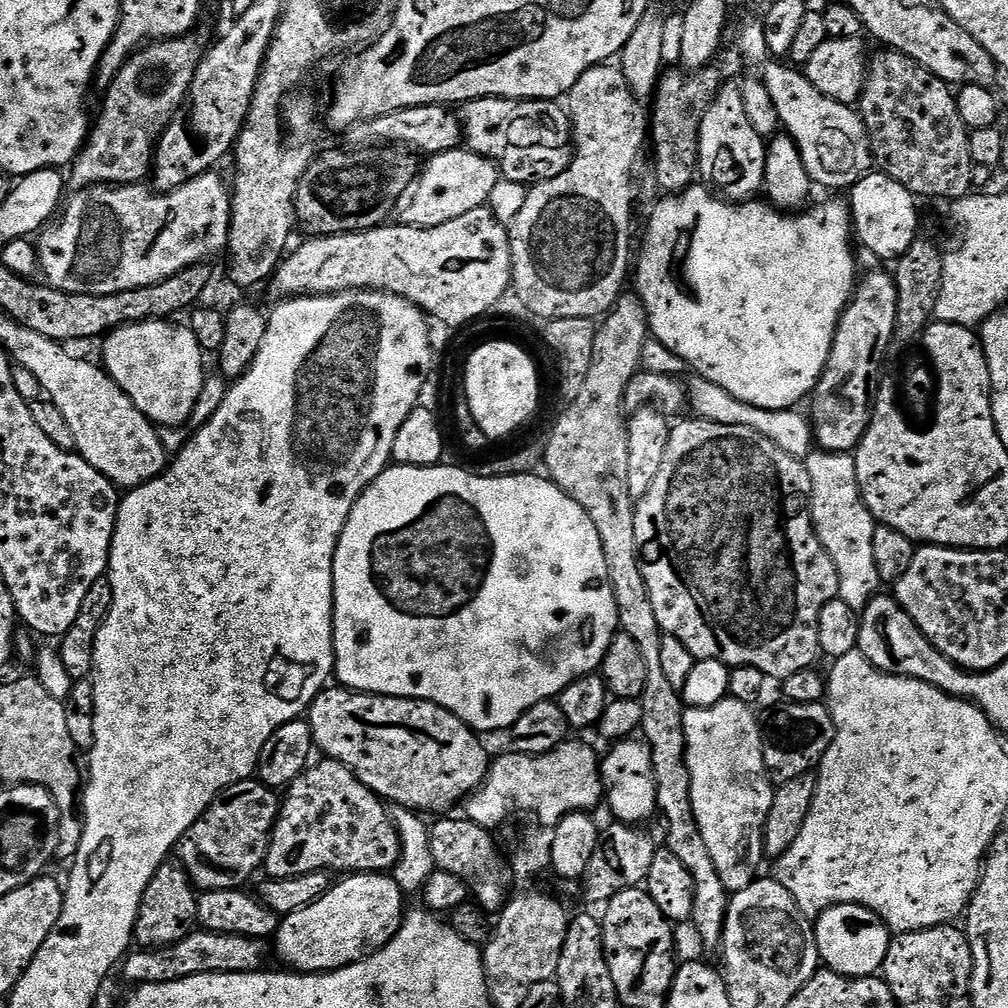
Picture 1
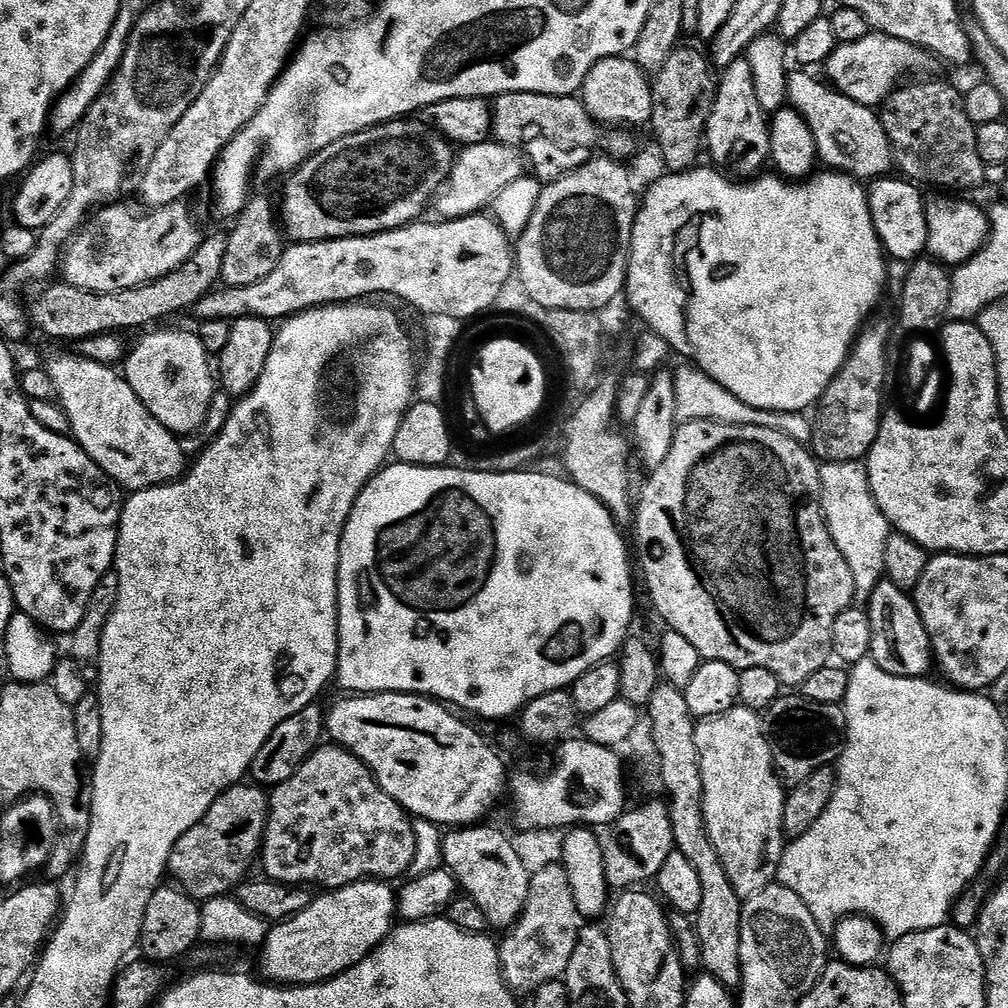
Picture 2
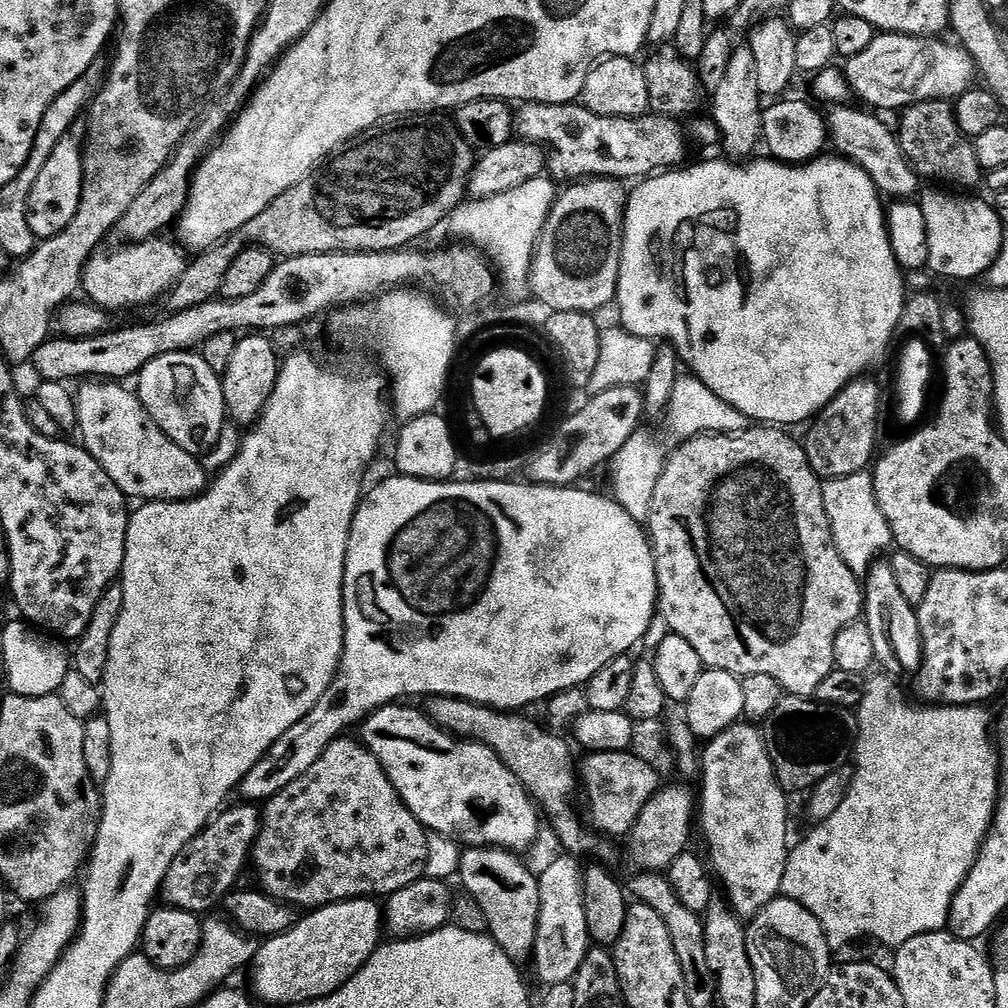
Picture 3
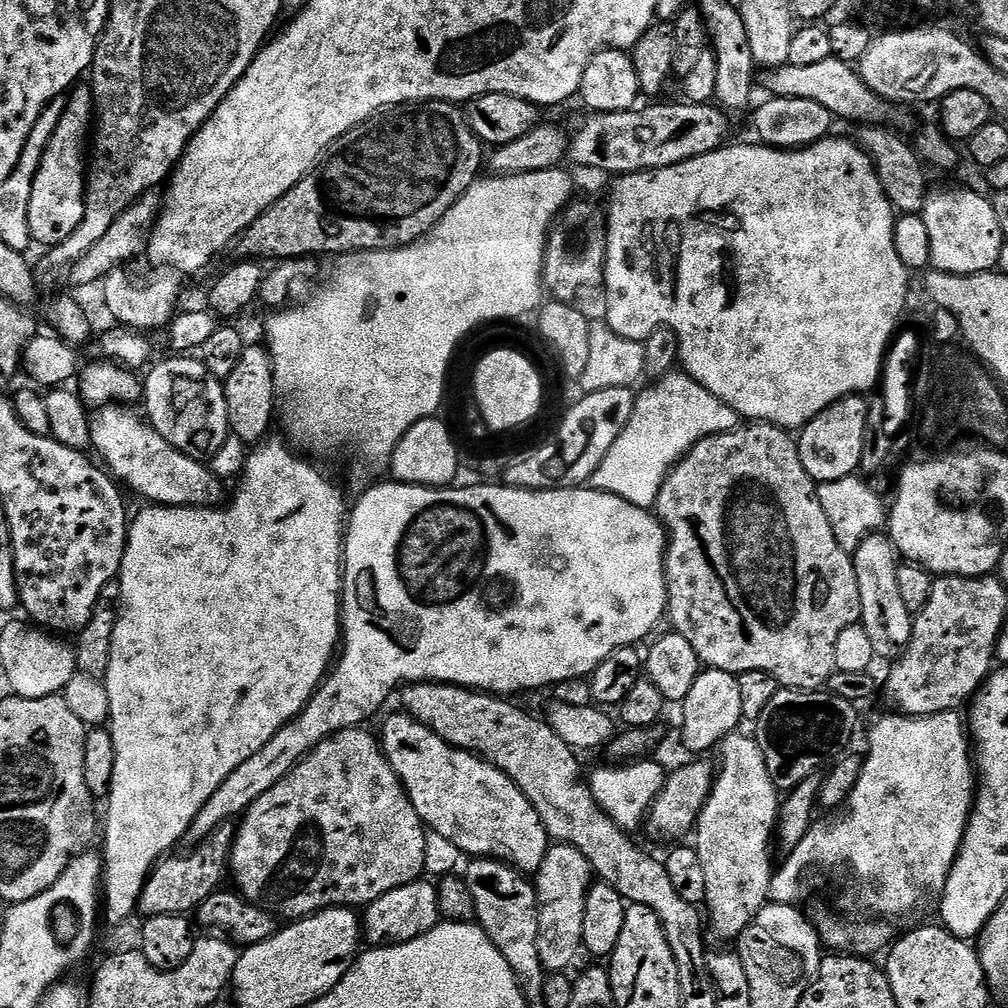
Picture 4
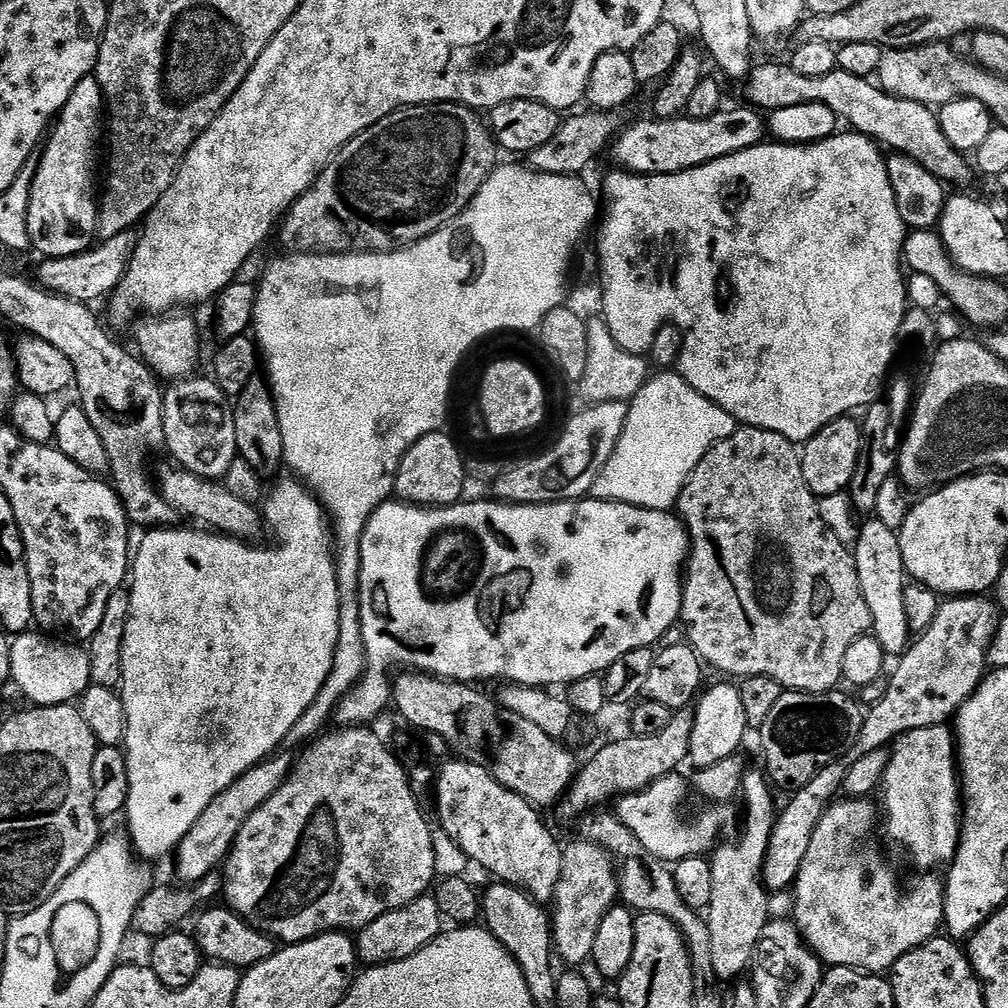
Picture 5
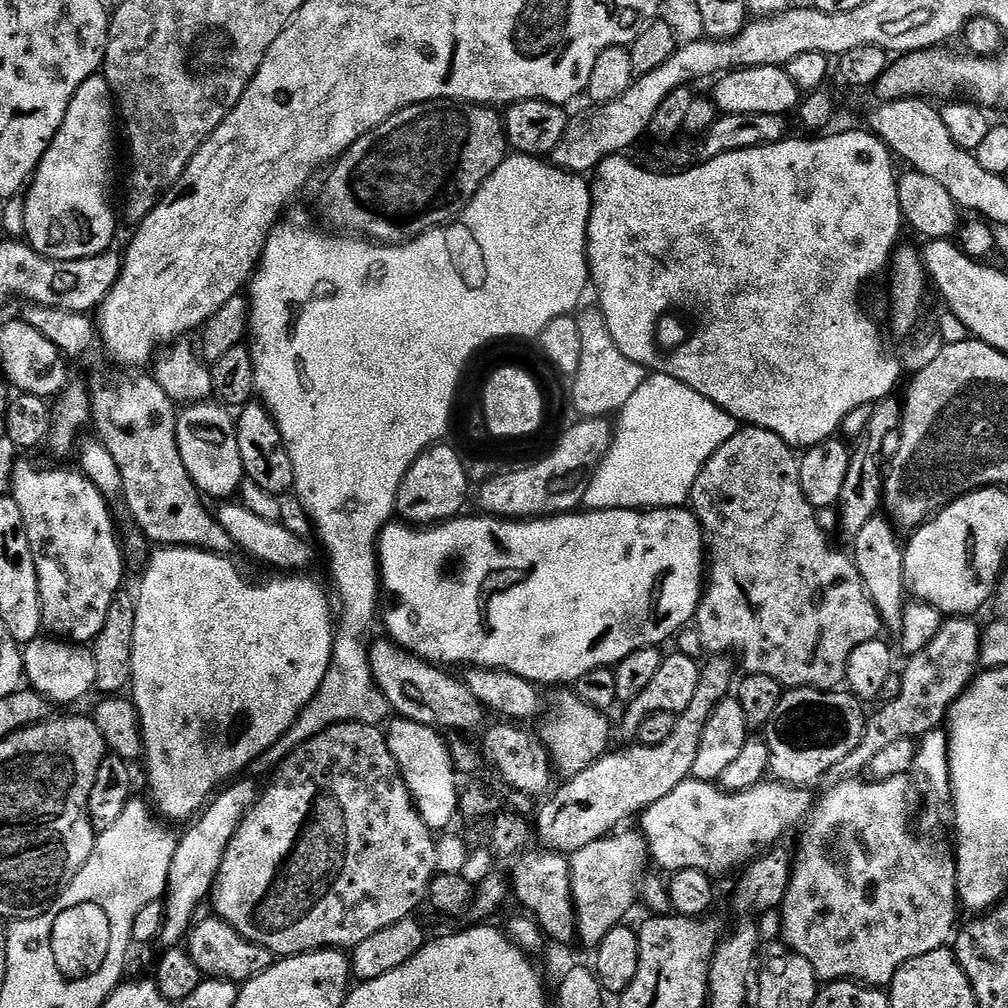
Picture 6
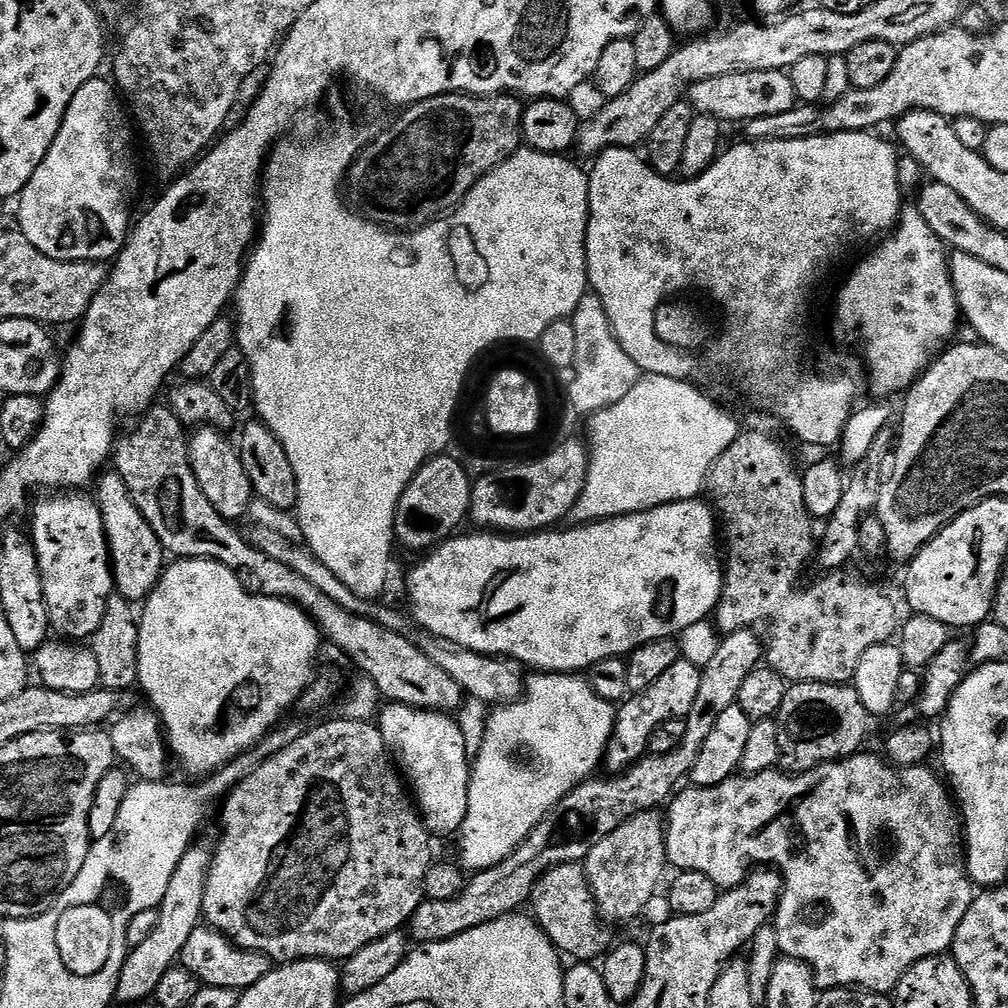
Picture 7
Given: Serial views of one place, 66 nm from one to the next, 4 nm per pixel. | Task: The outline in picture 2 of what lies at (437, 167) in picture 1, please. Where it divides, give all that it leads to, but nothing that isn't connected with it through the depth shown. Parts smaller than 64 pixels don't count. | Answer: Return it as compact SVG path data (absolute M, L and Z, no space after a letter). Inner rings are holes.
M499 142L470 144L461 152L464 153L455 157L451 174L434 197L437 217L446 220L459 220L483 213L496 196L506 190L506 186L521 179L526 172L525 157L515 147Z

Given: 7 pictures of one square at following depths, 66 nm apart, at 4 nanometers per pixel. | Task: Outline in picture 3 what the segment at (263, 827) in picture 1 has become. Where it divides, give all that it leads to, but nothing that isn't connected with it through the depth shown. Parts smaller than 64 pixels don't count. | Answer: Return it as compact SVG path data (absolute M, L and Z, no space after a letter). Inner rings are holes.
M239 802L233 808L224 808L176 857L172 865L162 872L162 900L165 905L187 912L204 914L217 900L228 895L237 883L236 875L244 864L244 855L253 851L260 835L262 812L255 803Z

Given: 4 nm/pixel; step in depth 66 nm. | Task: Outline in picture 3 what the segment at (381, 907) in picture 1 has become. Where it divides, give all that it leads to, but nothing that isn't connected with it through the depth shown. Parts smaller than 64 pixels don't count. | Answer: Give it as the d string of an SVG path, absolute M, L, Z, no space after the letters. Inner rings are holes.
M372 898L339 900L336 904L325 904L323 908L309 911L301 915L296 923L282 934L267 937L257 947L256 957L252 959L250 965L253 988L251 991L268 1004L303 1005L310 1000L319 1000L329 992L336 991L348 977L353 976L371 958L382 943L380 928L382 932L382 908Z

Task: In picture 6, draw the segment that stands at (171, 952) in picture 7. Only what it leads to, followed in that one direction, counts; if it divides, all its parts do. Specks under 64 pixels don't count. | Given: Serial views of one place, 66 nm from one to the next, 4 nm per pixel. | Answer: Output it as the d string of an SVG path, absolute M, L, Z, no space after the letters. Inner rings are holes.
M240 778L229 783L187 825L187 827L189 826L188 833L185 836L181 835L177 839L174 858L170 862L168 891L166 899L163 901L164 925L159 938L161 945L179 945L187 937L188 929L192 927L197 919L198 913L196 911L199 910L200 903L203 900L205 903L211 897L212 888L218 878L218 870L222 866L222 858L226 858L226 850L230 846L238 826L244 820L244 815L256 805L258 799L256 784L257 781L252 778Z

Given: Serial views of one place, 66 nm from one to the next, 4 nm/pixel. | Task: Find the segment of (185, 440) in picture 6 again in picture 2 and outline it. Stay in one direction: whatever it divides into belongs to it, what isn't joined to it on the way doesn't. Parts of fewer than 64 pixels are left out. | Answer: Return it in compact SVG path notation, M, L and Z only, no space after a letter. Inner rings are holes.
M162 330L146 335L136 345L131 345L126 359L122 364L122 375L128 384L138 394L138 398L166 426L171 432L183 434L183 432L196 432L204 424L208 411L212 408L212 399L218 393L218 384L214 379L214 364L210 361L210 353L202 346L197 333L184 332L182 330Z

